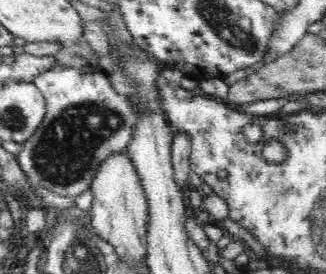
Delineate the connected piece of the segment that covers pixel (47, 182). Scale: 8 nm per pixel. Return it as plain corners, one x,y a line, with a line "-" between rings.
52,66
34,76
32,83
43,93
47,103
47,112
40,127
23,145
17,155
18,161
26,175
40,187
58,194
60,197
75,199
82,191
86,191
94,179
98,163
106,159
112,151
126,148
137,125
141,122
140,105
136,100
118,91
109,75
98,67
66,67

